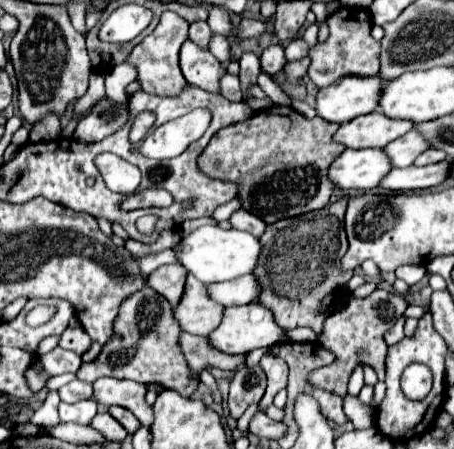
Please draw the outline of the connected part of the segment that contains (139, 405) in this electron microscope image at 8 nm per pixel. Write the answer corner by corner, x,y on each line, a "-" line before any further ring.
102,377
94,383
94,399
106,407
118,405
132,413
136,413
136,419
144,425
152,425
152,407
144,401
146,385
126,381
126,379
114,379
114,377

